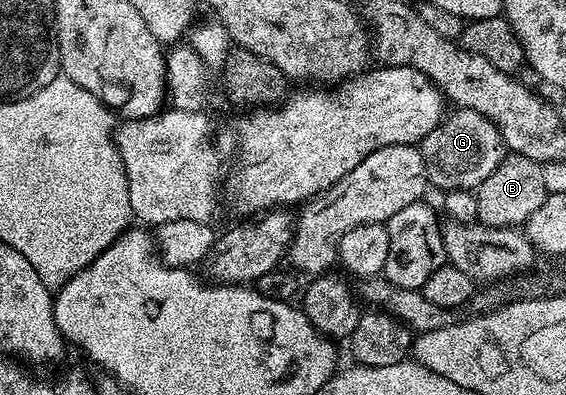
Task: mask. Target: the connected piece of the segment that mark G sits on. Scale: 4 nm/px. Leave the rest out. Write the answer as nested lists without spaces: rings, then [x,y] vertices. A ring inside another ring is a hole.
[[[460,107],[452,112],[418,144],[419,151],[425,157],[430,186],[440,187],[443,193],[479,188],[481,181],[485,181],[485,177],[501,165],[505,154],[501,133],[489,117],[469,107]]]

